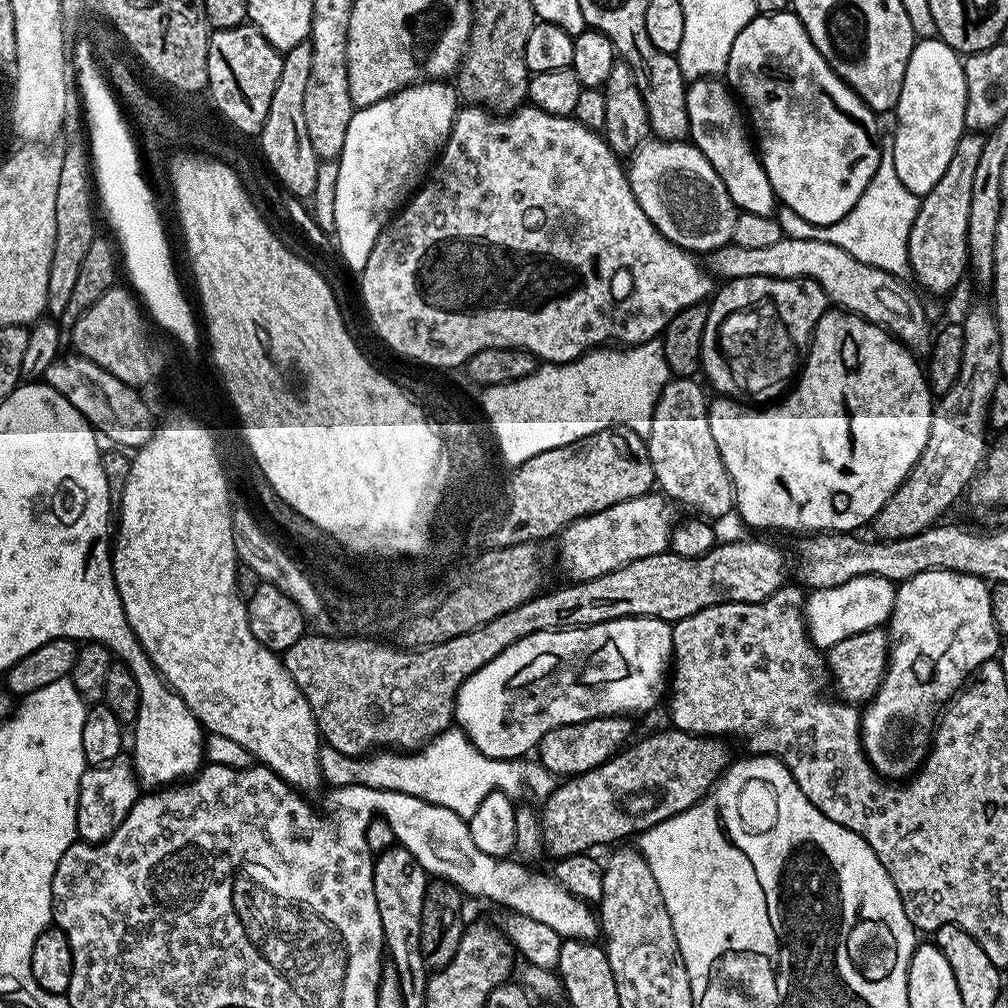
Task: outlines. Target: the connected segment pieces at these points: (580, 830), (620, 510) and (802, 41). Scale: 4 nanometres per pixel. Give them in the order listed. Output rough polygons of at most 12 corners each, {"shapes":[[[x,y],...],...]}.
{"shapes":[[[656,732],[557,783],[549,857],[639,837],[700,803],[725,741]],[[653,490],[567,524],[561,570],[593,580],[669,551],[673,501]],[[795,11],[756,15],[726,80],[783,207],[862,198],[878,116]]]}

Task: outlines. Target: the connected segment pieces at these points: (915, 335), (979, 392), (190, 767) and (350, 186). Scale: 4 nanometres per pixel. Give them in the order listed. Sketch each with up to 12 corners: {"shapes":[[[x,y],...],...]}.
{"shapes":[[[821,239],[727,244],[704,265],[740,277],[815,280],[835,307],[931,349],[921,300],[899,277]],[[962,317],[962,370],[918,462],[870,525],[931,528],[984,463],[1002,382],[998,322]],[[151,666],[132,668],[140,705],[130,763],[145,789],[206,760],[200,719]],[[451,83],[356,108],[334,188],[353,274],[436,163]]]}

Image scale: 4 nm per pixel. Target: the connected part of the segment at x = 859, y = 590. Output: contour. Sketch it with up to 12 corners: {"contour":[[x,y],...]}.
{"contour":[[859,576],[809,591],[804,620],[827,650],[887,625],[897,585]]}

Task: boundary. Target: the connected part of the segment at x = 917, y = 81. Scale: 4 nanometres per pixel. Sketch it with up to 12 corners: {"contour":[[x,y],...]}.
{"contour":[[912,48],[890,141],[923,198],[966,134],[961,53]]}

